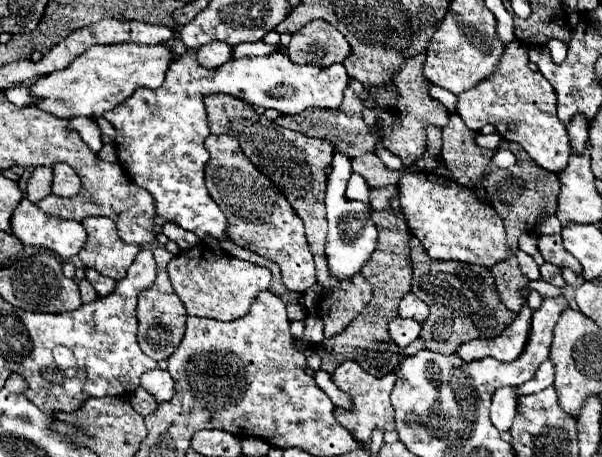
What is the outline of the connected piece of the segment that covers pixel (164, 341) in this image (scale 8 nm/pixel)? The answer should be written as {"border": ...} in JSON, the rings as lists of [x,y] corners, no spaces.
{"border":[[[156,247],[152,253],[154,253],[156,265],[158,265],[158,279],[156,279],[154,287],[140,293],[140,299],[138,299],[138,333],[136,333],[136,337],[138,337],[140,349],[148,357],[152,357],[154,361],[162,361],[162,359],[170,357],[170,353],[178,347],[178,343],[184,337],[186,309],[184,309],[182,301],[178,299],[178,295],[174,293],[174,289],[170,285],[170,279],[168,279],[168,271],[166,271],[166,265],[176,255],[168,253],[164,247]]]}

